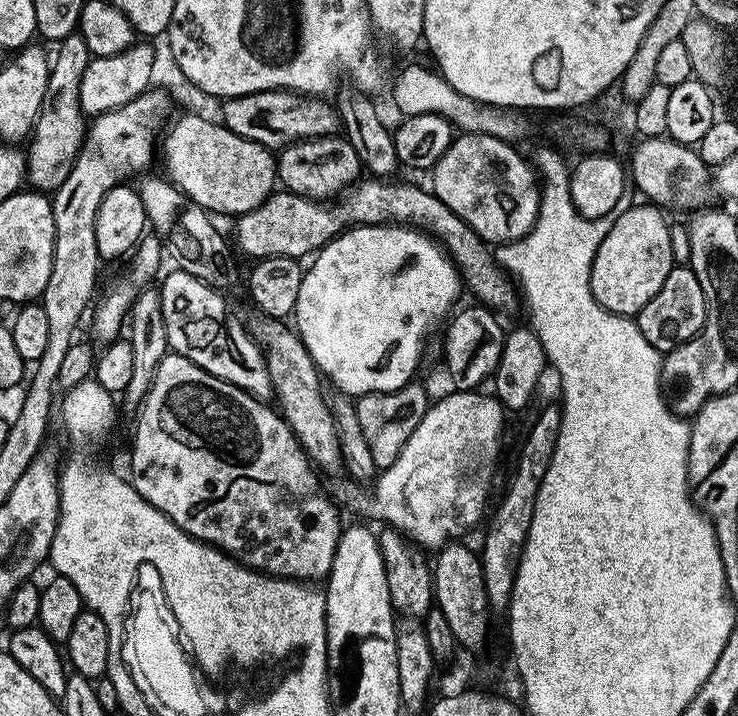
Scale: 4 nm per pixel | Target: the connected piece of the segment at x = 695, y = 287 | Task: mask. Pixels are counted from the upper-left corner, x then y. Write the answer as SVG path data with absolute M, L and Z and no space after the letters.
M673 266L666 282L662 282L662 290L658 290L658 294L654 294L654 298L650 298L646 306L642 306L638 313L638 323L646 342L650 342L650 346L654 346L662 354L667 354L679 344L693 340L704 327L707 316L708 303L691 267Z

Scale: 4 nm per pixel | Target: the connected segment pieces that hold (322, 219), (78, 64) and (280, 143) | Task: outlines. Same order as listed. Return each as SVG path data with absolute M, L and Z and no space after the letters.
M380 178L361 179L355 186L347 189L331 206L324 202L310 200L306 196L296 196L287 190L273 191L268 201L262 206L250 210L235 221L236 240L240 243L241 250L246 255L252 256L251 258L263 258L266 256L295 256L297 258L304 258L307 252L309 254L319 252L334 237L339 236L341 232L353 226L367 226L369 224L379 224L381 226L391 224L396 226L408 225L417 230L423 229L425 233L434 234L435 239L439 241L444 251L452 257L452 262L456 265L467 291L469 288L480 299L477 301L481 305L487 306L492 310L501 310L500 308L510 307L515 302L516 296L518 300L518 292L514 287L513 281L510 279L509 273L496 263L496 257L490 251L486 241L465 220L458 218L458 214L454 214L454 210L450 210L445 206L438 199L435 192L431 190L423 192L422 189L415 188L412 184L392 183L396 182L385 182Z
M79 34L67 36L59 48L60 53L54 56L50 64L46 98L42 102L40 116L36 119L35 129L27 145L29 148L26 148L27 183L44 194L55 193L62 182L66 182L86 135L86 117L80 108L80 83L90 53L83 36Z
M291 90L255 92L249 96L234 96L225 99L223 104L224 117L222 117L222 123L225 128L242 138L250 138L250 142L258 142L273 150L283 149L298 140L314 140L317 136L335 136L342 128L339 111L329 101L328 105L324 98L317 98L312 94L301 94Z

